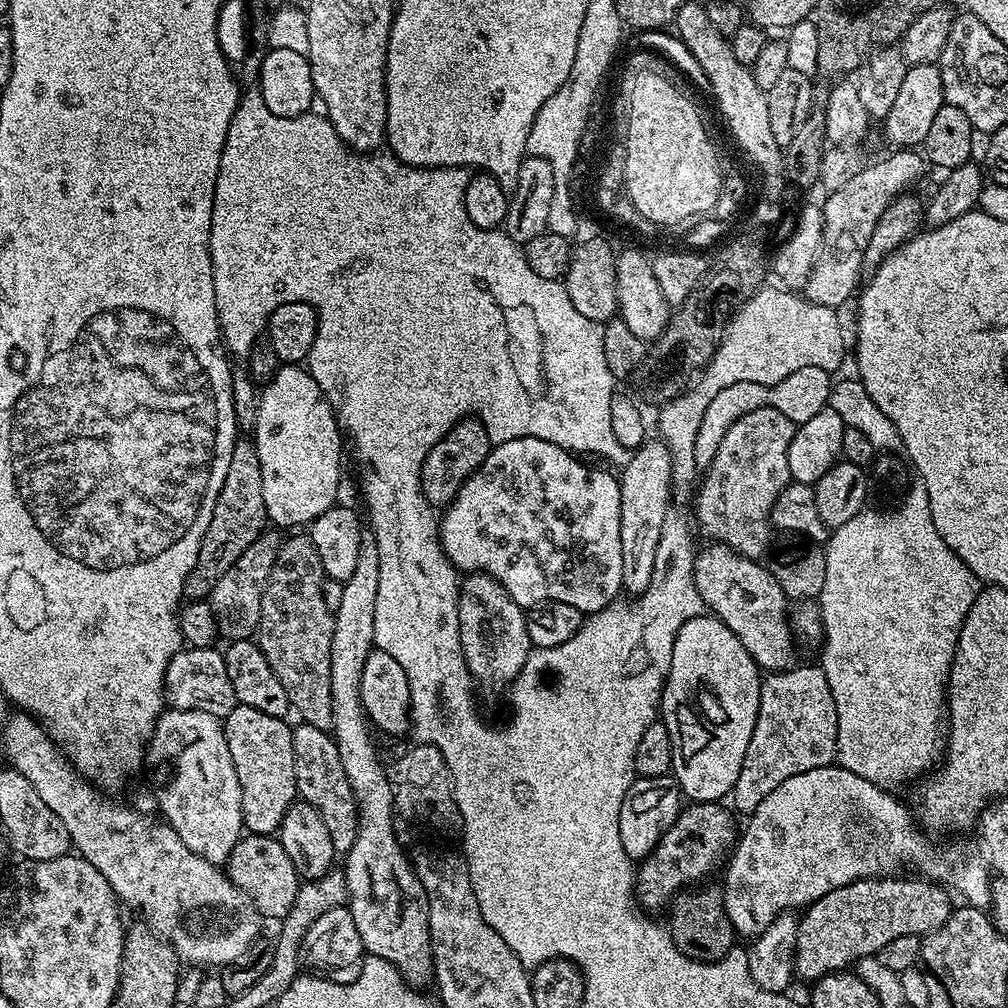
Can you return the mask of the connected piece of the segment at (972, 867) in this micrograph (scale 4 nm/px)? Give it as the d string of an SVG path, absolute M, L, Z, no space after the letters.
M835 762L794 774L794 778L786 778L782 786L770 790L770 794L758 802L758 810L747 817L748 825L745 828L743 825L734 851L723 869L724 905L733 929L747 938L758 937L780 915L803 909L813 900L830 894L830 890L838 890L856 880L884 878L899 873L896 871L903 866L904 860L913 864L920 871L917 873L927 879L947 886L953 893L961 892L967 907L987 909L992 903L993 877L979 851L964 844L932 845L918 827L913 809L911 812L902 801L892 796L895 795L890 794L889 789L866 782L866 778L858 778L858 774Z

